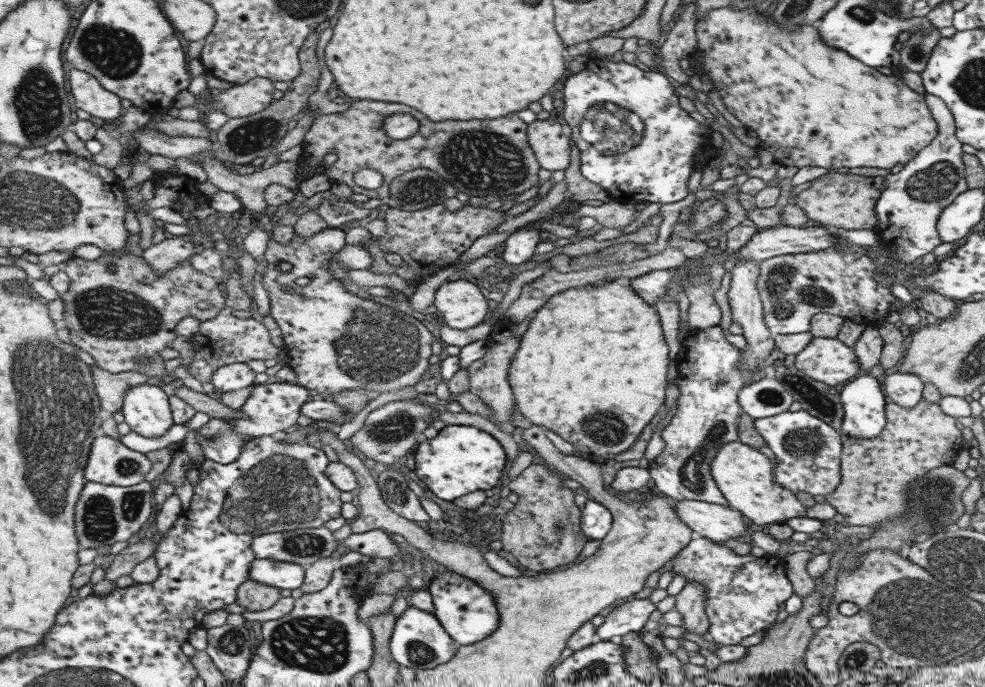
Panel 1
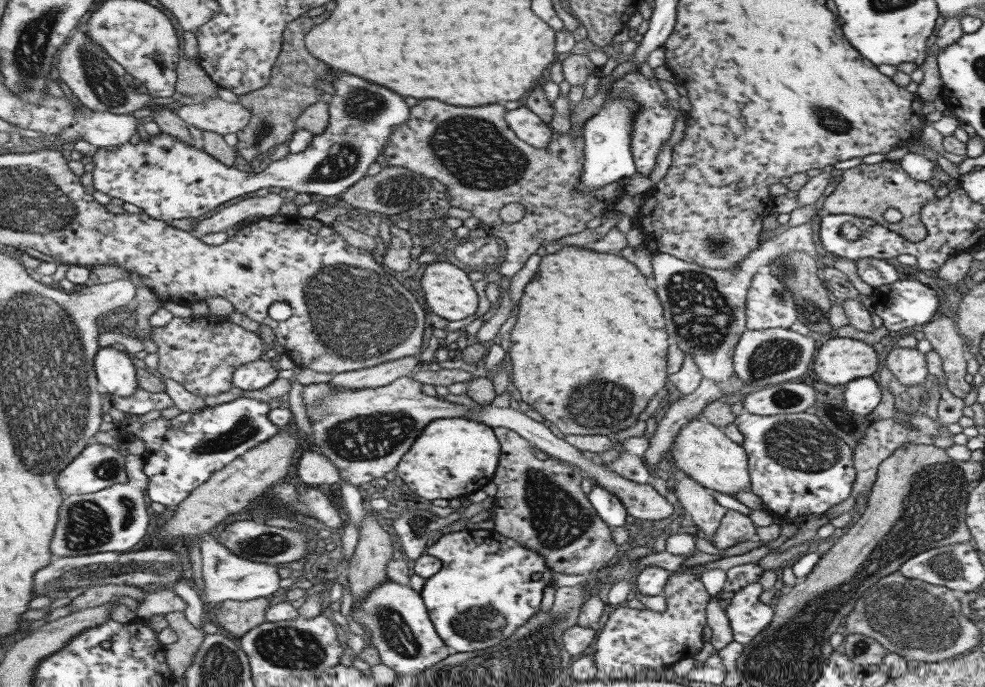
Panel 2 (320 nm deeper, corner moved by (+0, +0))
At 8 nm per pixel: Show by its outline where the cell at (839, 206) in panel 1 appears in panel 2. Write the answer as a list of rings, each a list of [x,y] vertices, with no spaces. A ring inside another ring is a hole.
[[[883,160],[875,164],[859,163],[857,166],[842,170],[835,190],[823,198],[820,214],[841,215],[849,214],[855,217],[873,220],[879,226],[905,237],[911,242],[925,238],[926,230],[919,221],[919,210],[927,200],[935,197],[931,185],[919,180],[913,180],[897,161]],[[887,209],[894,209],[900,213],[900,220],[889,223],[884,220],[883,213]]]

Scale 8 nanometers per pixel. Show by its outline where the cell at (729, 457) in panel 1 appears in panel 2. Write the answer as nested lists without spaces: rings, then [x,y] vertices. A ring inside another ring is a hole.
[[[698,418],[686,422],[674,436],[670,453],[678,471],[705,488],[733,495],[739,490],[750,491],[747,457],[741,445],[732,442],[719,427]]]

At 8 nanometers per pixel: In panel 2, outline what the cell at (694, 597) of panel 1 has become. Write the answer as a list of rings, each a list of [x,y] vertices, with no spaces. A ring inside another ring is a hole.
[[[726,509],[719,526],[709,542],[719,549],[729,548],[737,542],[745,542],[756,538],[755,525],[747,515],[736,510]]]

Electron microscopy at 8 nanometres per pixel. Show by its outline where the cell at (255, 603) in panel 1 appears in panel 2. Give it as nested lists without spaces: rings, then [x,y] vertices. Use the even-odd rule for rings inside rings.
[[[266,598],[248,601],[224,600],[210,618],[212,622],[230,632],[231,636],[241,637],[264,622],[264,612],[268,606]]]

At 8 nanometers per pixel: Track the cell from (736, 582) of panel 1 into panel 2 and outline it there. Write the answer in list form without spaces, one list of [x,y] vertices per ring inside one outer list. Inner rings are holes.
[[[756,581],[728,595],[723,602],[723,609],[731,627],[732,639],[739,644],[747,644],[771,622],[773,616],[771,607],[757,600],[761,592],[761,587]]]

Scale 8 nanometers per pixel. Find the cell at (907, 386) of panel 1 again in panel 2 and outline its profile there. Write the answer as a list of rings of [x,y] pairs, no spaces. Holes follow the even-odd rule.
[[[893,347],[887,353],[884,367],[905,386],[923,383],[926,374],[926,360],[924,354],[913,348]]]

